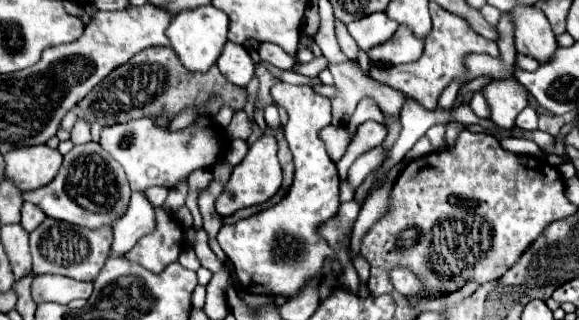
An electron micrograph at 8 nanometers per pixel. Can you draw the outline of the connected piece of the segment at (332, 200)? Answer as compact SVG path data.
M276 82L270 88L270 94L274 102L288 112L284 136L294 156L294 182L276 206L242 218L236 224L224 224L218 232L218 242L244 288L250 288L256 294L278 294L288 298L298 294L312 276L322 276L322 262L328 256L334 260L334 274L340 274L334 250L316 234L318 224L330 220L338 212L340 178L336 164L330 160L324 140L320 138L320 130L332 122L330 98L316 94L310 86L286 82Z

